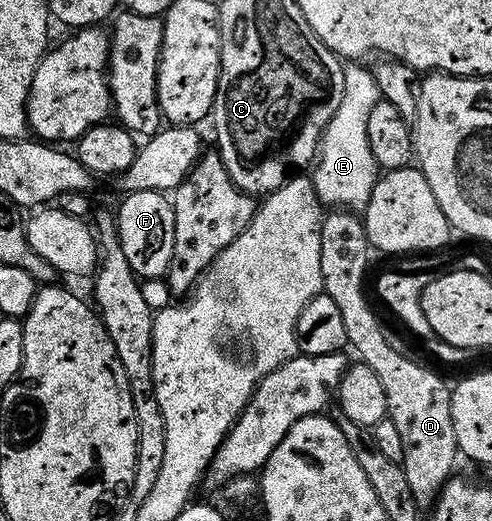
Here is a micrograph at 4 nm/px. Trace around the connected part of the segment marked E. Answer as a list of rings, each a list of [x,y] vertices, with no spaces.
[[[344,64],[341,103],[323,129],[317,160],[313,165],[315,173],[310,174],[311,182],[315,184],[315,193],[324,206],[348,211],[366,210],[369,195],[381,176],[379,165],[373,159],[373,150],[369,148],[369,111],[380,99],[377,80],[367,65]]]

